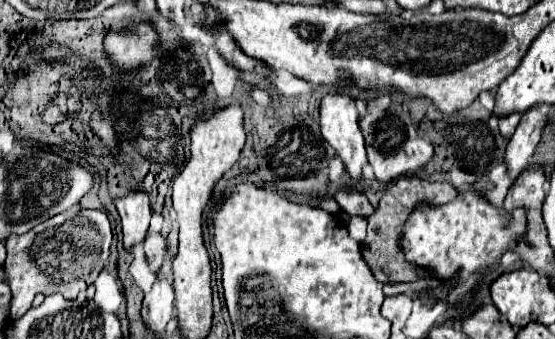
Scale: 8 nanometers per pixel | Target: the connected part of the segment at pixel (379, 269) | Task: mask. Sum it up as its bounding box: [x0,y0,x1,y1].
[361,175,457,283]

